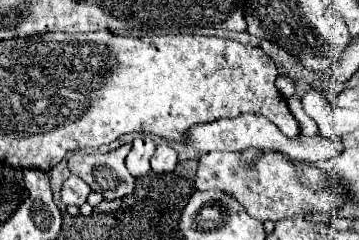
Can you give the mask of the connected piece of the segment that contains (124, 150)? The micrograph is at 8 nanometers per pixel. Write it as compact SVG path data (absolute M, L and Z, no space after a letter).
M122 145L104 155L76 151L68 159L68 169L72 175L78 175L82 181L86 181L88 187L100 193L106 201L120 199L134 191L134 177L124 165L130 149L130 145Z

